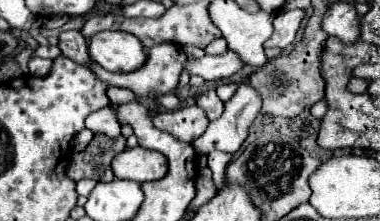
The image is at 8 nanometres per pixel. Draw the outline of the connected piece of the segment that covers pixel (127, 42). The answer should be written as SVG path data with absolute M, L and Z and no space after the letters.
M127 32L95 34L95 38L89 40L89 56L109 72L131 72L147 60L139 38Z

